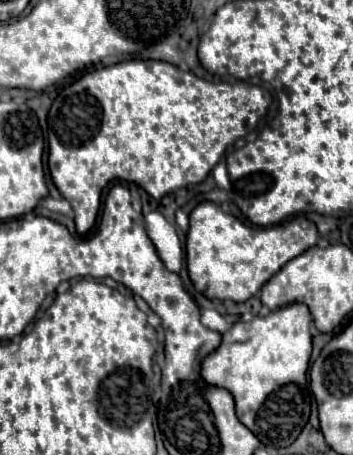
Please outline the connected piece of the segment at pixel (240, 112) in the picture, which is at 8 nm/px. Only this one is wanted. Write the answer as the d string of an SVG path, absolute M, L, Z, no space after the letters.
M122 61L86 73L82 79L62 89L48 113L48 169L54 185L74 209L76 231L88 233L96 223L101 192L114 179L140 185L154 199L202 183L228 145L256 129L260 115L266 115L272 95L268 89L245 81L210 83L190 71L180 71L164 61Z

